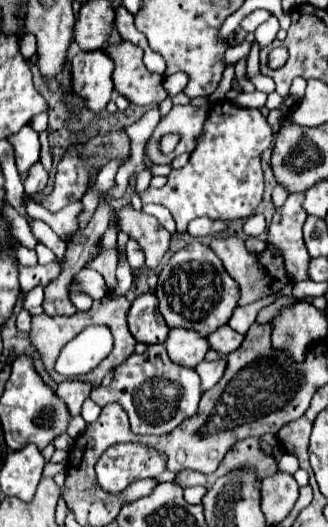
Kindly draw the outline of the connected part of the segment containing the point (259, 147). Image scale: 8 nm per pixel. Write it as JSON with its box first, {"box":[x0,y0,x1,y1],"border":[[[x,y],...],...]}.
{"box":[140,99,274,233],"border":[[[228,99],[214,103],[188,163],[178,171],[170,171],[168,183],[162,189],[148,187],[142,191],[140,199],[142,203],[164,205],[172,213],[180,233],[186,233],[188,223],[196,217],[220,221],[248,219],[262,201],[264,179],[260,157],[272,145],[272,141],[274,131],[260,109],[238,107]]]}

